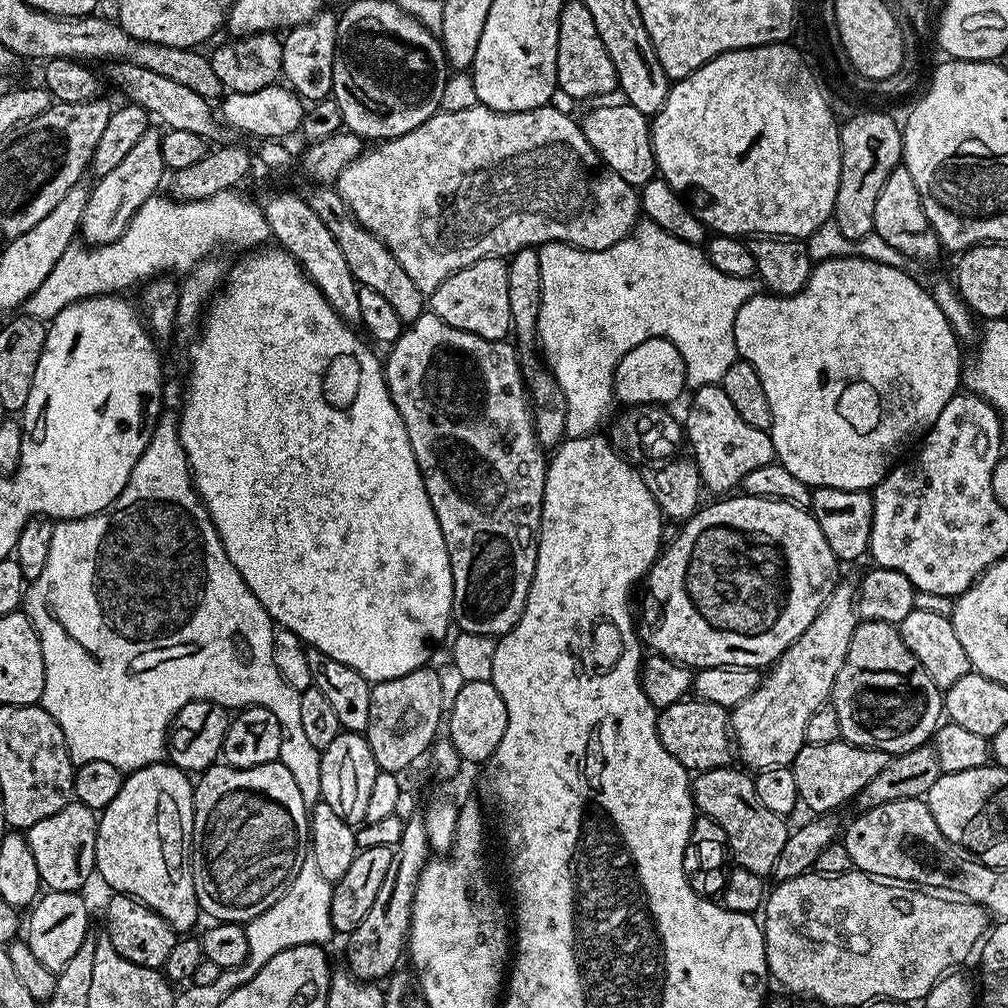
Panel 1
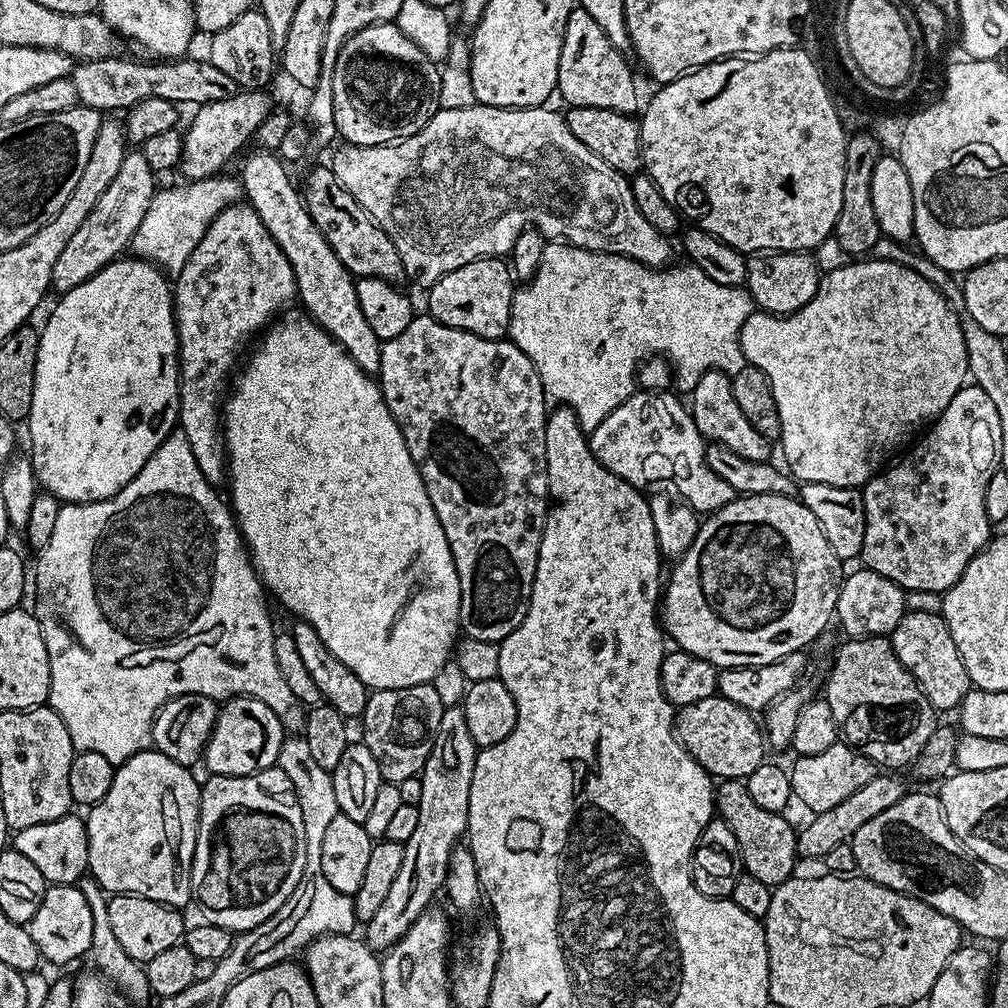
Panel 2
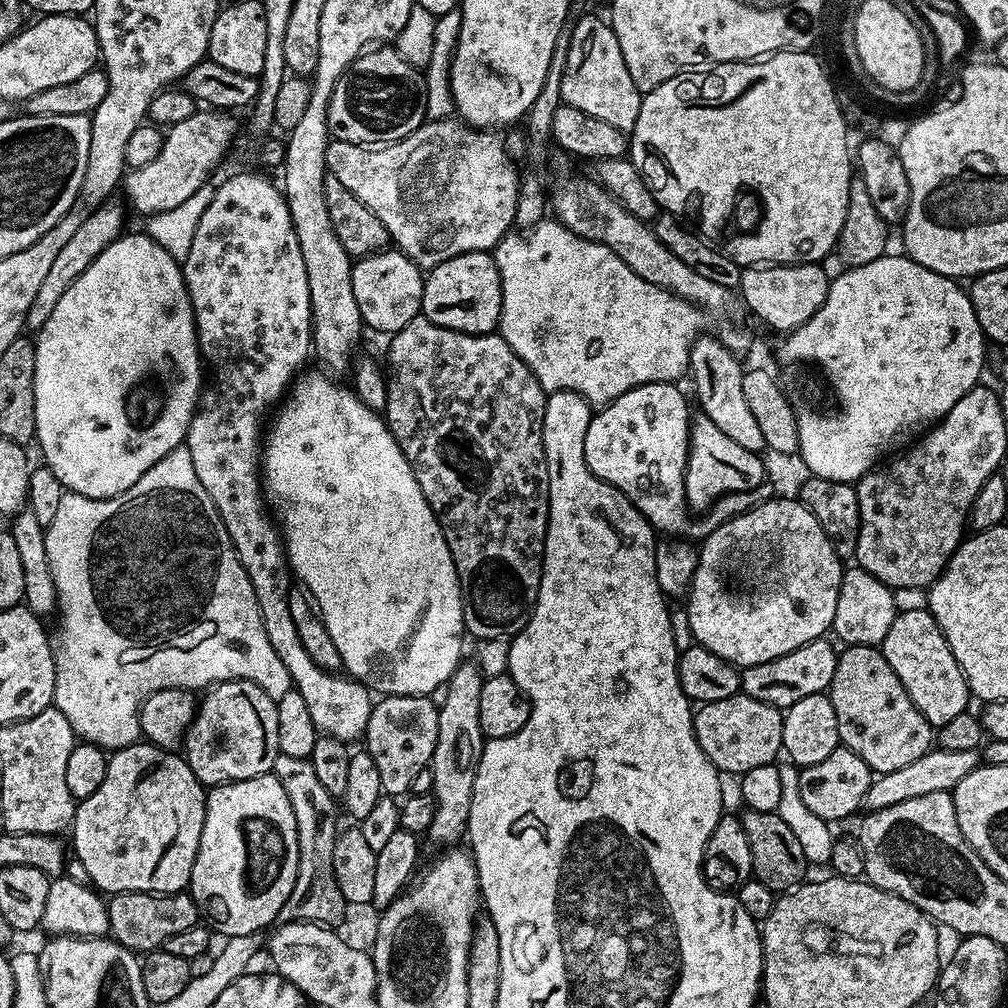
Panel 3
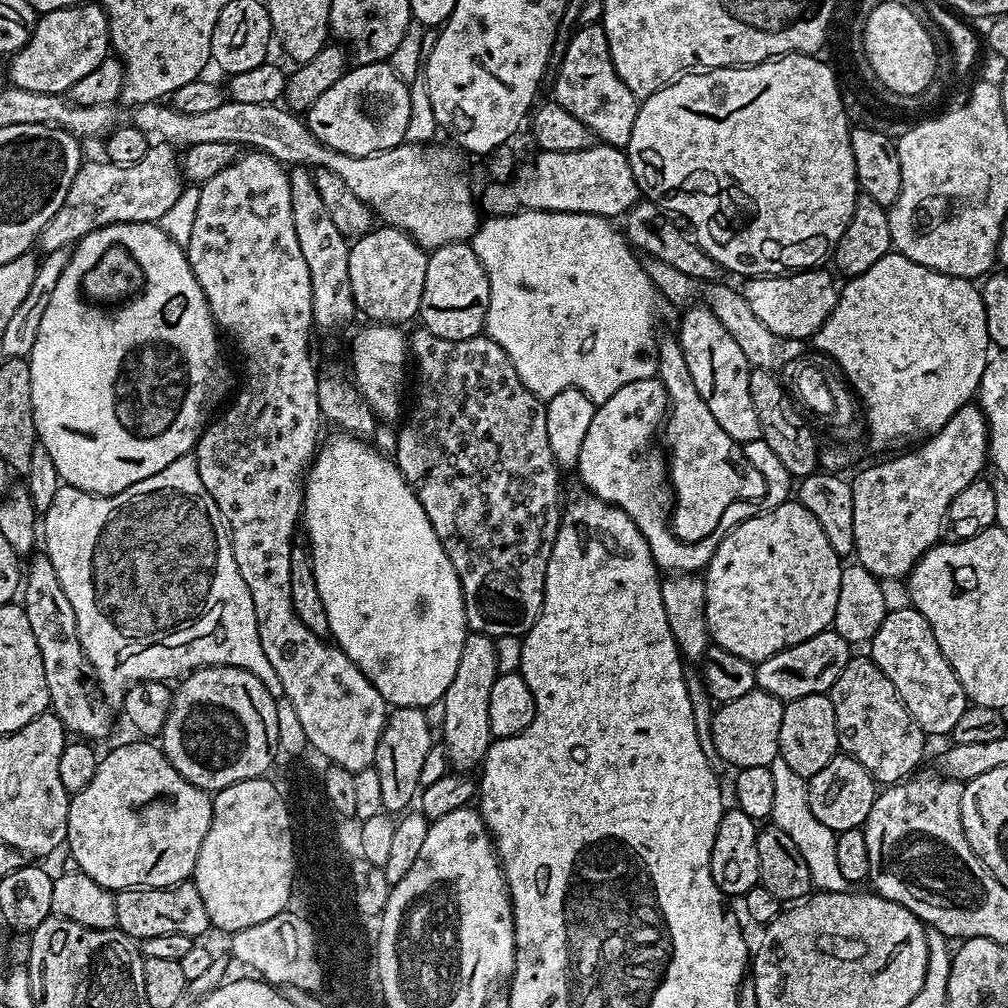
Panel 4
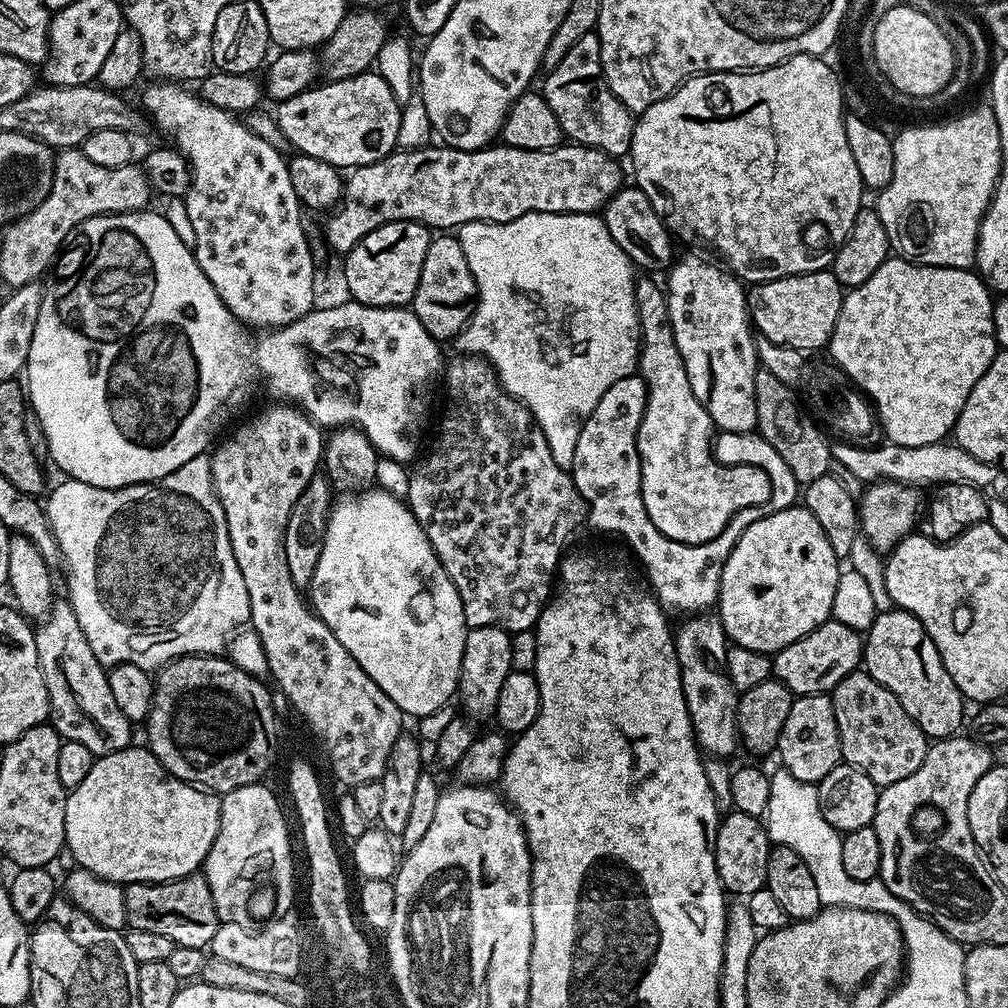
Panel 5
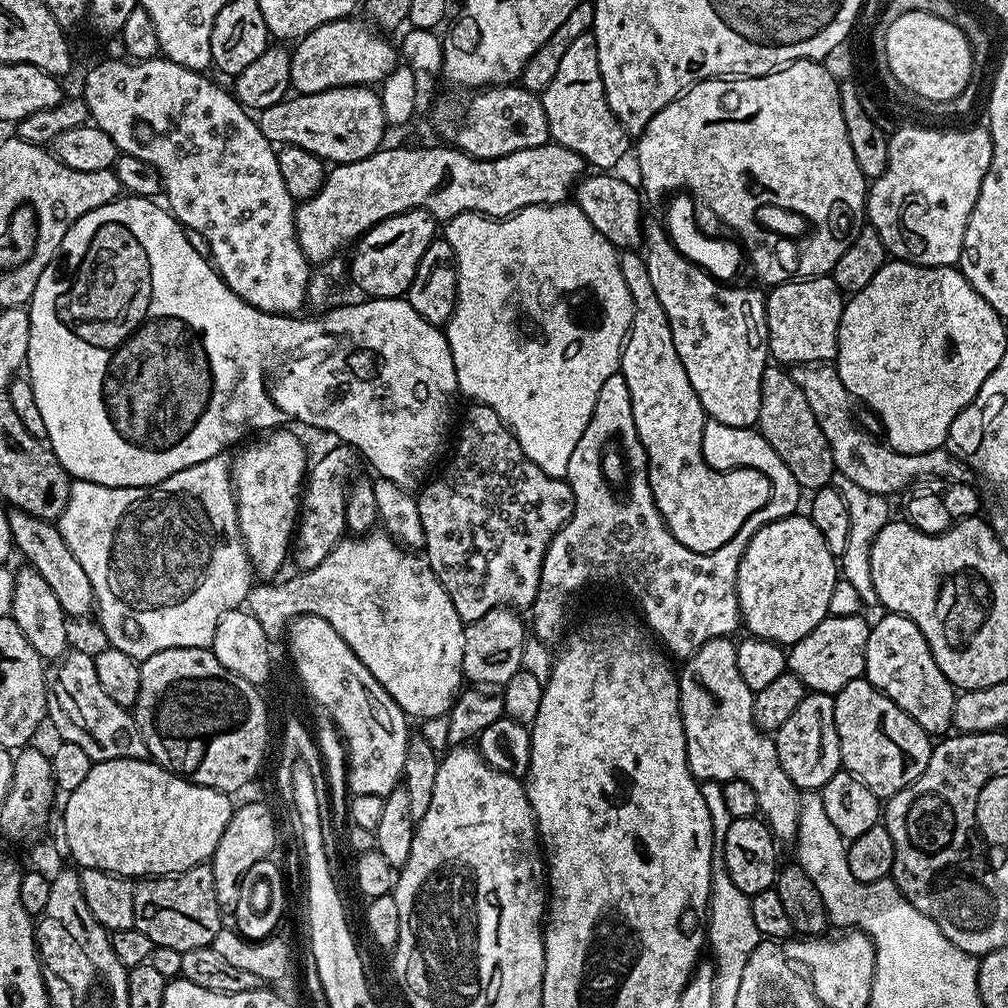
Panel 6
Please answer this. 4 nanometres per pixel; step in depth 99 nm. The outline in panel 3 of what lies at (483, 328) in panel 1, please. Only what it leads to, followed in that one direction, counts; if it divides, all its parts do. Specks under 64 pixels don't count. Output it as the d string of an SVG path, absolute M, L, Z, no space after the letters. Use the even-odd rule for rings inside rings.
M491 251L467 252L458 254L458 258L450 258L438 266L427 269L420 311L430 322L455 332L465 332L471 336L495 333L499 329L502 314L502 278L498 274L495 255Z

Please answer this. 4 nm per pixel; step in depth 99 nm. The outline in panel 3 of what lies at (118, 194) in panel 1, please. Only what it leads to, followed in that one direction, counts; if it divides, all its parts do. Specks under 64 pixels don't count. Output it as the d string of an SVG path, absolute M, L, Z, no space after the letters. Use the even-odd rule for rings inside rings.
M105 202L99 208L95 208L86 218L86 222L78 226L78 234L74 234L74 238L70 238L70 242L66 242L66 247L59 252L58 258L54 258L46 278L42 278L42 287L38 289L34 302L30 302L30 310L26 314L26 328L29 333L39 333L46 318L50 318L54 306L58 306L58 298L62 298L62 294L70 290L78 274L82 274L82 270L86 270L86 266L90 266L90 262L94 262L94 258L98 258L98 254L102 254L102 250L106 250L106 246L110 246L110 242L114 242L125 231L125 205L112 203Z

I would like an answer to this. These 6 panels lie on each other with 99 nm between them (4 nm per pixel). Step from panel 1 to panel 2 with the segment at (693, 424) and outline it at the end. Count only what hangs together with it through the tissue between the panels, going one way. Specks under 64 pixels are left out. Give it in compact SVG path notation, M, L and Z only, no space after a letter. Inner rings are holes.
M714 371L702 374L702 378L698 378L698 386L694 386L694 390L690 394L690 411L698 430L704 435L705 441L721 444L726 450L734 450L734 454L742 454L742 458L746 458L750 462L773 459L773 441L762 438L762 434L758 434L758 430L754 430L754 426L750 426L746 414L742 414L742 409L734 399L731 376L724 372Z

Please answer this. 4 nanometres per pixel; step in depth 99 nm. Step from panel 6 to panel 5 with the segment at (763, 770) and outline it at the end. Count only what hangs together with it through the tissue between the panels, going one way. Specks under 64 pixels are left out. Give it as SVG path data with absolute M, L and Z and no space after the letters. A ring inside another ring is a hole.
M704 614L689 620L692 620L689 624L675 629L674 639L682 690L692 719L692 731L696 734L696 743L707 755L709 752L712 756L732 756L736 752L736 744L738 748L736 727L738 693L730 682L728 669L724 666L730 641L715 615Z

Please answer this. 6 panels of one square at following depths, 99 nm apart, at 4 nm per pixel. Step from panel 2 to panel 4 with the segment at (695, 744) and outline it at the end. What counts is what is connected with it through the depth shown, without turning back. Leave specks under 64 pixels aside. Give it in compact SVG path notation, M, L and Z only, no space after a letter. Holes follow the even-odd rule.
M757 687L750 694L742 694L742 698L734 698L734 702L720 704L712 716L711 751L716 751L726 763L733 764L733 769L736 770L775 765L780 755L784 706L785 701L774 698L774 694L766 694Z

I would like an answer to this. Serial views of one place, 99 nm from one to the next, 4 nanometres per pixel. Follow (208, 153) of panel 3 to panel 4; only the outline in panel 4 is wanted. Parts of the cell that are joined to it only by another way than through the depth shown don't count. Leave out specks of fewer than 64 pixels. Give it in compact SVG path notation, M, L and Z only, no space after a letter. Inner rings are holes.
M152 144L146 154L142 154L140 161L134 162L134 166L99 163L81 163L74 182L70 182L70 194L66 194L66 202L62 202L58 214L54 214L54 218L50 218L50 222L46 222L40 232L38 244L44 247L45 253L75 245L86 234L104 228L107 224L155 224L160 221L162 214L166 214L166 210L170 210L170 206L174 206L174 202L178 202L182 191L181 165L173 145Z

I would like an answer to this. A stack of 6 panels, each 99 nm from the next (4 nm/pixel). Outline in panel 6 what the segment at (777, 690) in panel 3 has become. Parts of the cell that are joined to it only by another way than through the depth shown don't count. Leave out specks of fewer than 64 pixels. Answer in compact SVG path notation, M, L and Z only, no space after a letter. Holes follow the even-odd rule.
M827 615L806 638L787 649L788 667L804 683L805 689L813 692L835 694L846 686L846 682L854 682L864 676L866 662L866 642L870 638L869 621L863 620L863 615L848 617Z

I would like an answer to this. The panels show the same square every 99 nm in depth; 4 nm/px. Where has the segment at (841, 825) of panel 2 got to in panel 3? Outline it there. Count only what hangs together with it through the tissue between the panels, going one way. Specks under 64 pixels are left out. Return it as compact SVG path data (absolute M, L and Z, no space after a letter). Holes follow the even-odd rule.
M937 747L922 754L915 762L909 762L902 766L902 770L890 770L879 773L873 779L870 790L866 794L863 807L868 812L886 810L886 806L898 806L898 802L906 802L906 798L922 798L922 794L934 794L935 792L951 792L976 768L981 767L982 756L977 750L942 749Z

